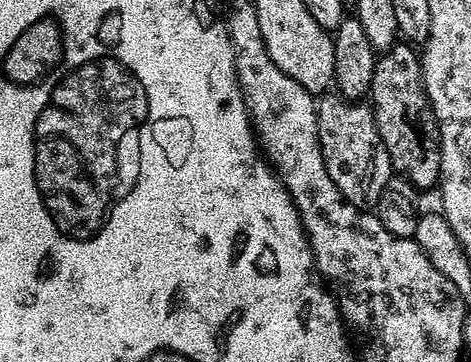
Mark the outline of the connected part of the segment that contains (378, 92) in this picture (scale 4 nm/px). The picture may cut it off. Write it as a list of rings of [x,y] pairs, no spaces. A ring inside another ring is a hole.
[[[396,43],[390,49],[382,50],[375,62],[369,92],[369,104],[375,110],[377,131],[381,131],[381,143],[389,151],[391,168],[400,177],[413,183],[420,191],[434,190],[439,184],[441,155],[438,144],[426,141],[415,126],[411,105],[428,104],[427,92],[423,86],[423,63],[418,52],[407,43]]]

